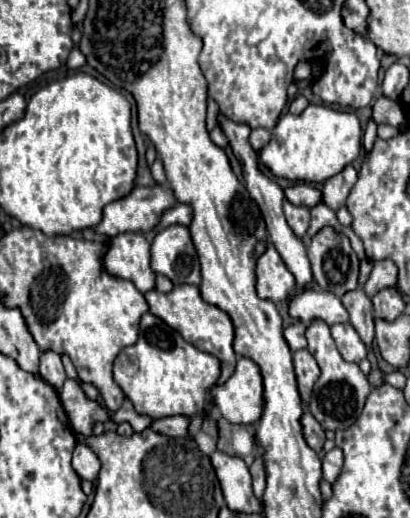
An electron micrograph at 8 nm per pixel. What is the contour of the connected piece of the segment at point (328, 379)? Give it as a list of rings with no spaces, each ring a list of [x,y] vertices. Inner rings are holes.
[[[311,321],[305,337],[309,341],[307,349],[313,353],[313,357],[317,359],[317,363],[321,367],[321,377],[317,379],[317,383],[313,387],[313,397],[307,403],[307,409],[319,421],[319,425],[323,429],[331,429],[331,431],[349,429],[357,421],[357,417],[363,413],[367,395],[371,393],[371,385],[369,385],[367,377],[361,373],[357,363],[347,363],[341,357],[337,345],[329,333],[329,325],[325,325],[323,321]]]

